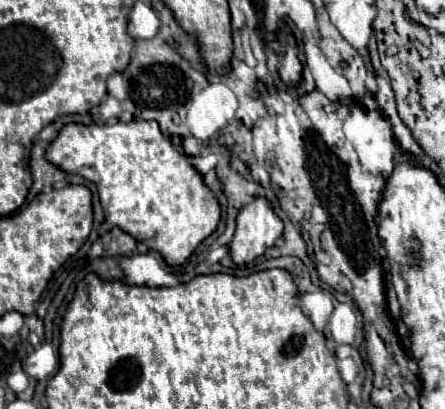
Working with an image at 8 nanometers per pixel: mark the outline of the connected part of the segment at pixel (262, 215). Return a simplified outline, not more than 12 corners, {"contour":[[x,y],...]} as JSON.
{"contour":[[266,198],[240,210],[228,246],[234,264],[272,248],[284,230]]}

